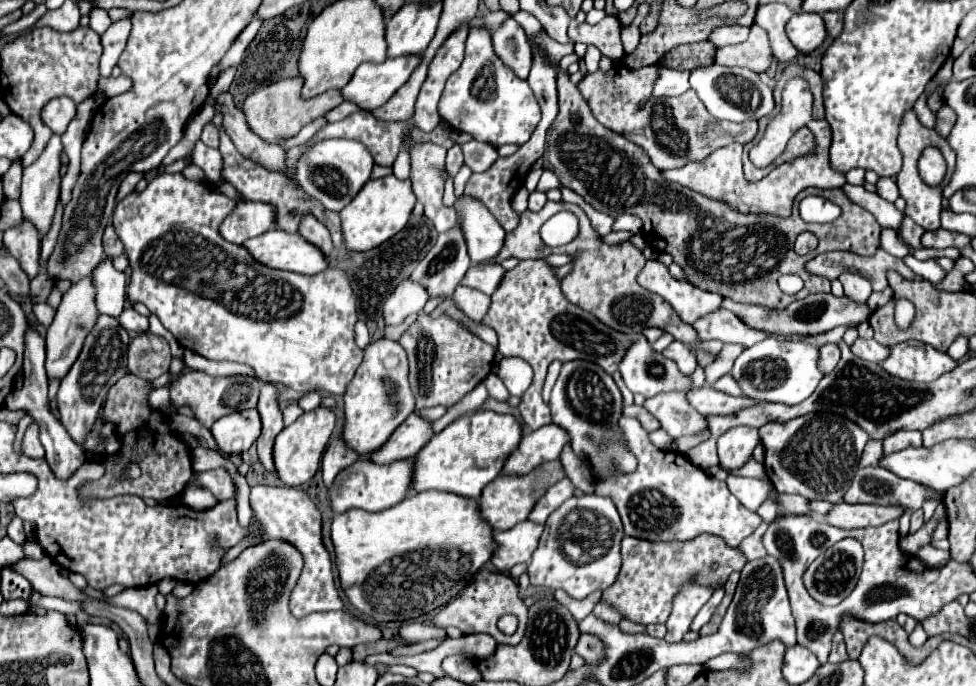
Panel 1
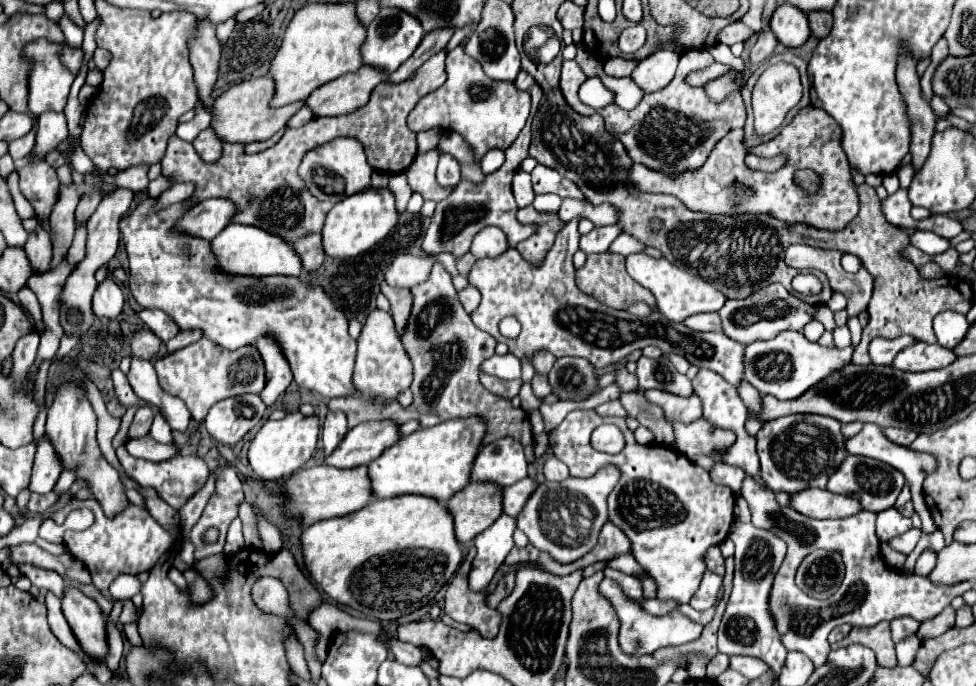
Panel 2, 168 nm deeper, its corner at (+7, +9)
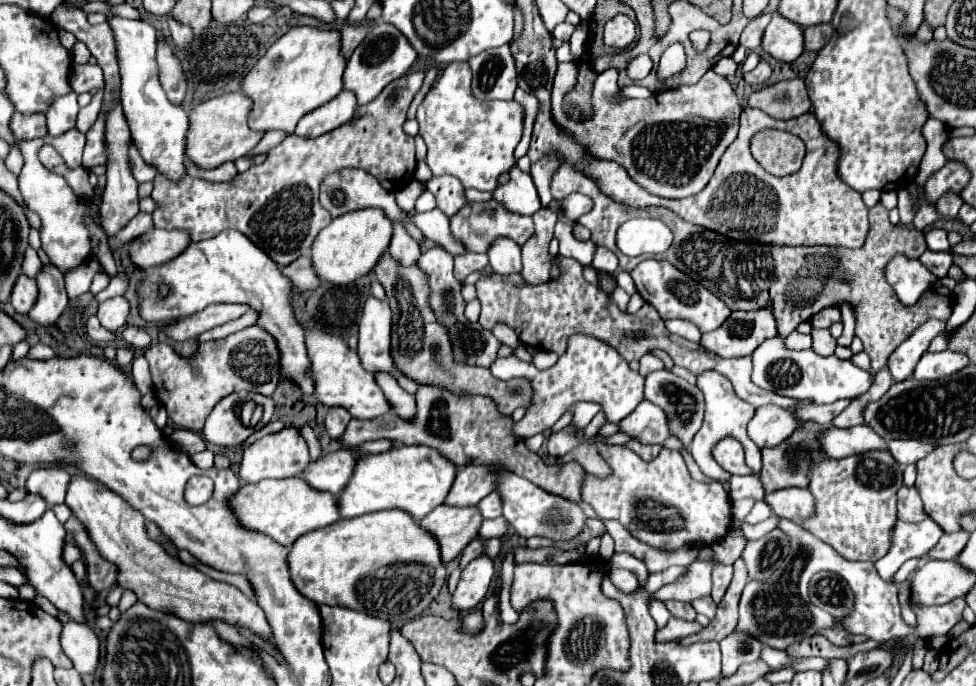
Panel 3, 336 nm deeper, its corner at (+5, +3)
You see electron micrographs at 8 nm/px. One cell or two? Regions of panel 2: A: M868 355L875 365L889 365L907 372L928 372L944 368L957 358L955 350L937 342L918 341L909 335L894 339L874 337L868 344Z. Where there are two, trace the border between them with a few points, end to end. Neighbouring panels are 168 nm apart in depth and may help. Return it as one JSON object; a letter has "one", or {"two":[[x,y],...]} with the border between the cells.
{"A":{"two":[[916,339],[912,344],[902,348],[895,355],[892,363]]}}

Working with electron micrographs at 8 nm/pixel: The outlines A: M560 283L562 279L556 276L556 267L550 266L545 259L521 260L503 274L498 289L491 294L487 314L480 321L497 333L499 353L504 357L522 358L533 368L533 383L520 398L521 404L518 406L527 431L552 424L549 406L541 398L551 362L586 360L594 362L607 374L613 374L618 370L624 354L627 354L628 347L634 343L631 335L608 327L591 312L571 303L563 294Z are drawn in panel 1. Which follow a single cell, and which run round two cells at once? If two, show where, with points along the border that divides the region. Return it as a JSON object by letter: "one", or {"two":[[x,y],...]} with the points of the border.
{"A":"one"}

